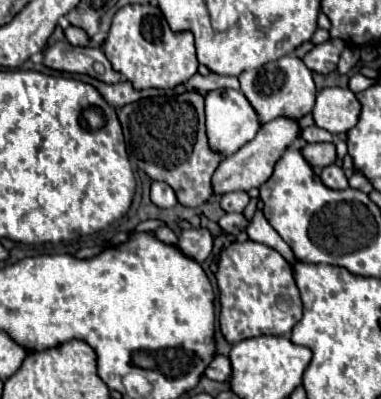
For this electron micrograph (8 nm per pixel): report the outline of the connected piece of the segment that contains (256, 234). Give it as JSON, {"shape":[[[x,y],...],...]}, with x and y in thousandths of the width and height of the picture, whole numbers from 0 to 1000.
{"shape":[[[682,526],[667,536],[667,546],[661,546],[661,556],[656,556],[656,566],[651,566],[646,581],[651,581],[651,596],[656,602],[682,607],[682,612],[698,612],[698,617],[730,627],[751,647],[751,657],[761,657],[761,662],[777,657],[761,617],[730,591],[730,581],[703,561],[703,551],[693,551],[693,536]]]}

